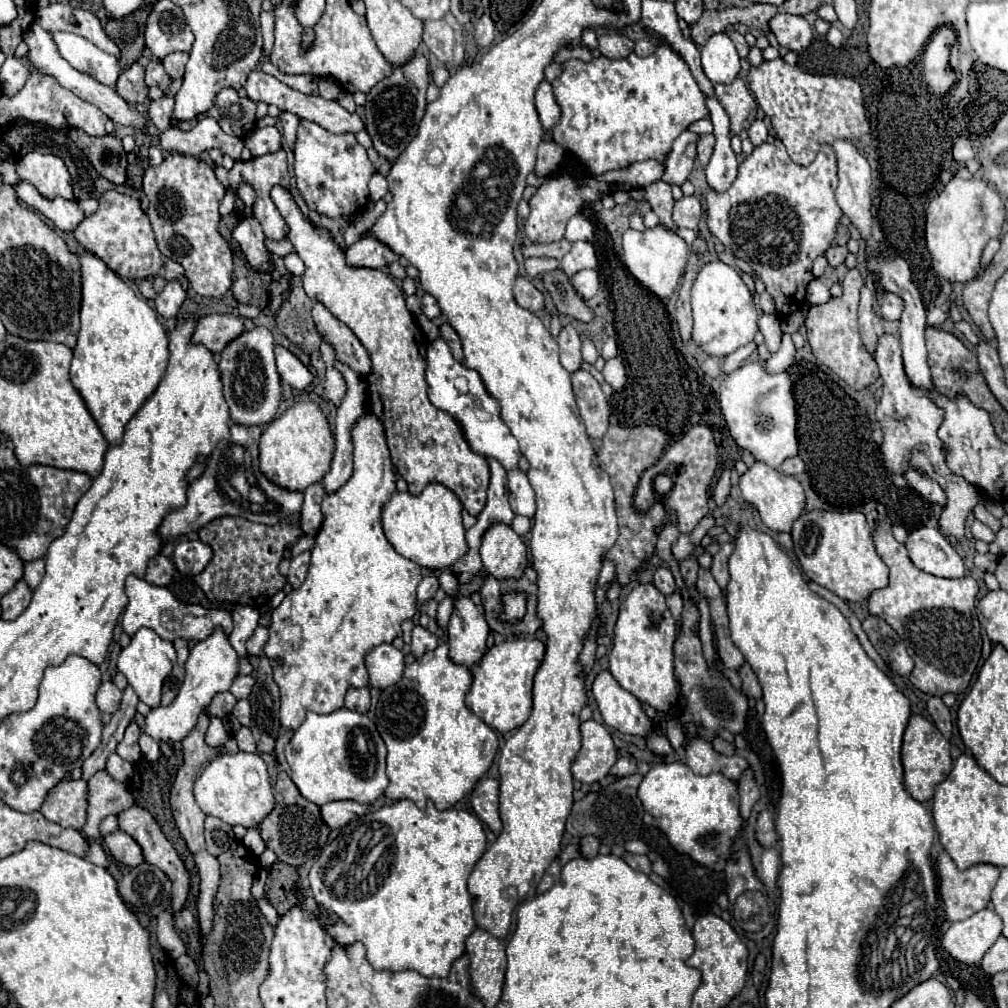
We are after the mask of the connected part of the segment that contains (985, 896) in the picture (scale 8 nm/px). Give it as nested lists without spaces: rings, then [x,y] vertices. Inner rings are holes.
[[[947,851],[939,853],[937,871],[939,871],[939,879],[941,879],[939,893],[945,903],[945,913],[947,913],[949,921],[961,921],[981,909],[985,909],[987,903],[991,901],[991,891],[999,879],[999,867],[987,865],[987,863],[981,863],[981,867],[969,867],[965,871],[959,871],[957,865],[953,863],[953,859],[947,855]]]

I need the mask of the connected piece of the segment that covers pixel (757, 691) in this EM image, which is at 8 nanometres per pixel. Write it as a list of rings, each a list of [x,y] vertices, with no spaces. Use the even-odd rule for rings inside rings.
[[[745,663],[741,669],[739,669],[739,677],[741,677],[741,683],[743,683],[743,693],[747,697],[753,697],[753,699],[761,699],[761,685],[753,673],[753,669]]]

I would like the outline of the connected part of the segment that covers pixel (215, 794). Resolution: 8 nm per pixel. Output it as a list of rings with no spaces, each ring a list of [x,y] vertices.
[[[237,753],[215,757],[201,777],[195,781],[195,801],[203,813],[213,815],[229,825],[243,825],[247,829],[259,827],[261,821],[275,807],[273,789],[269,783],[267,765],[259,753]]]

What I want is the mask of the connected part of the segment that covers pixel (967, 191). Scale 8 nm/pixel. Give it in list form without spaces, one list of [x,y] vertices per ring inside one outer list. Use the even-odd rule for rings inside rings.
[[[953,177],[927,207],[925,239],[933,257],[933,269],[951,283],[971,281],[979,273],[983,247],[991,237],[1001,235],[1003,221],[1005,205],[987,181]]]

